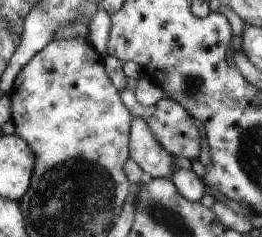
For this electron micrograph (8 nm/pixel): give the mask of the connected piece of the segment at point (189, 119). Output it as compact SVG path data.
M124 89L120 91L120 100L130 112L130 116L143 119L147 126L149 126L154 139L158 141L160 145L170 155L183 156L190 162L198 160L199 146L201 146L201 134L195 125L196 120L190 115L180 104L177 104L169 97L161 95L153 104L144 105L134 98L134 94Z

